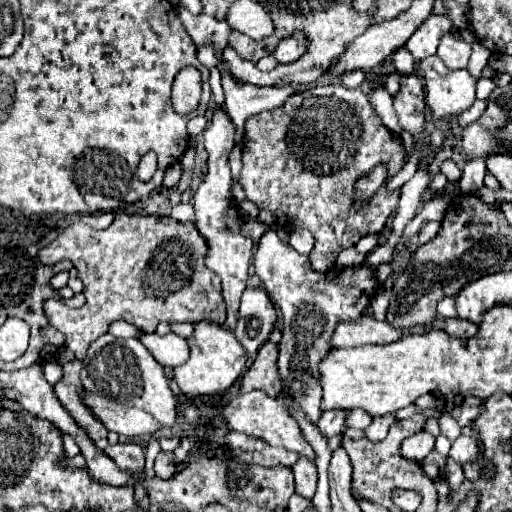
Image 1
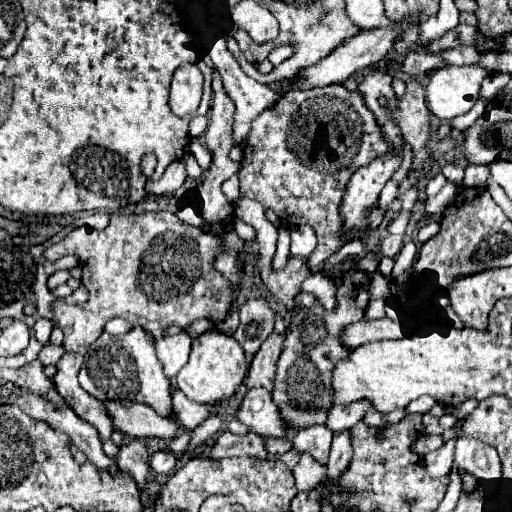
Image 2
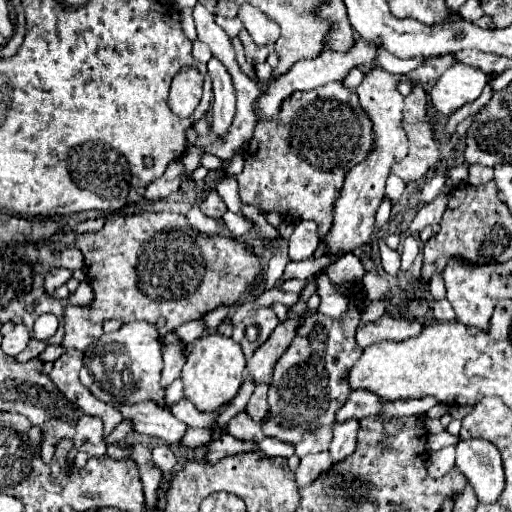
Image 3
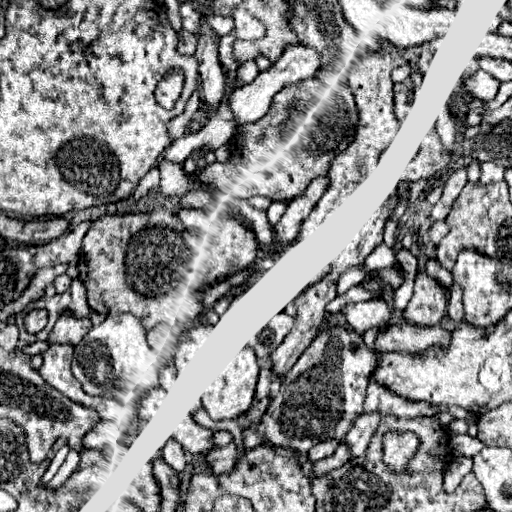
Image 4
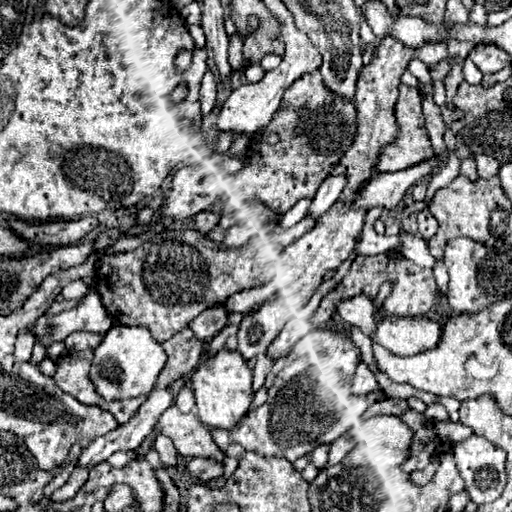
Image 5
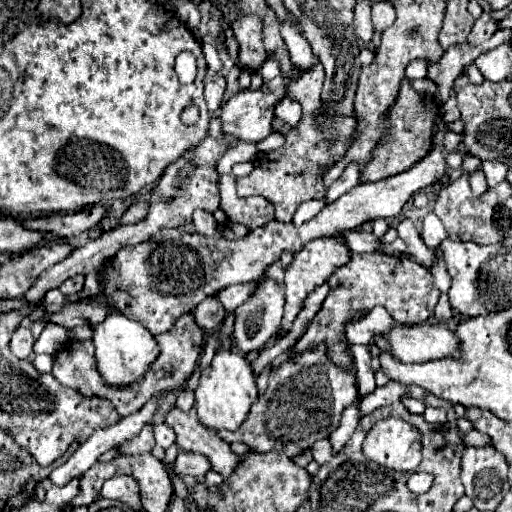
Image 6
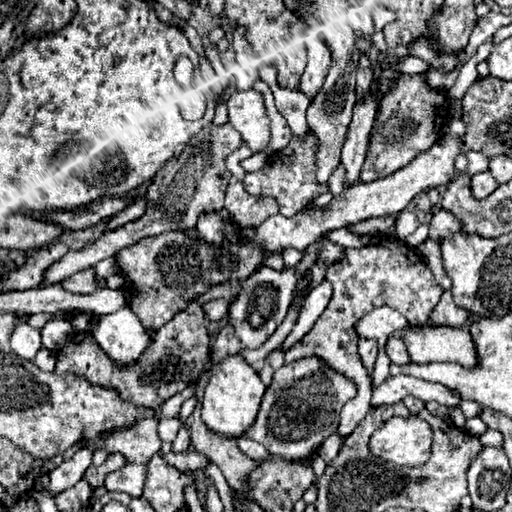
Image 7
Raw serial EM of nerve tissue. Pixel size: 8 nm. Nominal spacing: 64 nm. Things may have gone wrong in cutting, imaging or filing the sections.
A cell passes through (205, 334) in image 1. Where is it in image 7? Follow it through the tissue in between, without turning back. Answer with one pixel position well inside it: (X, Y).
(235, 395)

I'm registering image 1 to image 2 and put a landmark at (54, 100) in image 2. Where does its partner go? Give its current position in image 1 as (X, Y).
(54, 100)

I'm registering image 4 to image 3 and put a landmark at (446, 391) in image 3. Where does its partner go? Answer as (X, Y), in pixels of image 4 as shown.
(461, 397)

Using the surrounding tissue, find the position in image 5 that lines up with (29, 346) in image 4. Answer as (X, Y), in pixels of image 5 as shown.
(43, 354)

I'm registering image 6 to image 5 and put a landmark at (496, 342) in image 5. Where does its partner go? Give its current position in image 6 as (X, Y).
(499, 347)

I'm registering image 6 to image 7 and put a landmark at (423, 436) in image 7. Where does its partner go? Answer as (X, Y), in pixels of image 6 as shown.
(419, 438)

